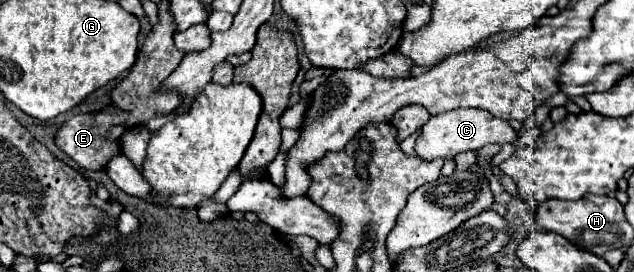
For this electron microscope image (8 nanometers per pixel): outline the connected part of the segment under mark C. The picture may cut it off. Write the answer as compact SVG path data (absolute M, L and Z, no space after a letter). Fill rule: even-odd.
M454 109L448 113L440 113L430 117L422 127L422 137L416 141L416 155L424 161L432 159L452 159L464 151L478 151L488 143L516 143L518 133L498 117L492 117L488 111L480 109Z

